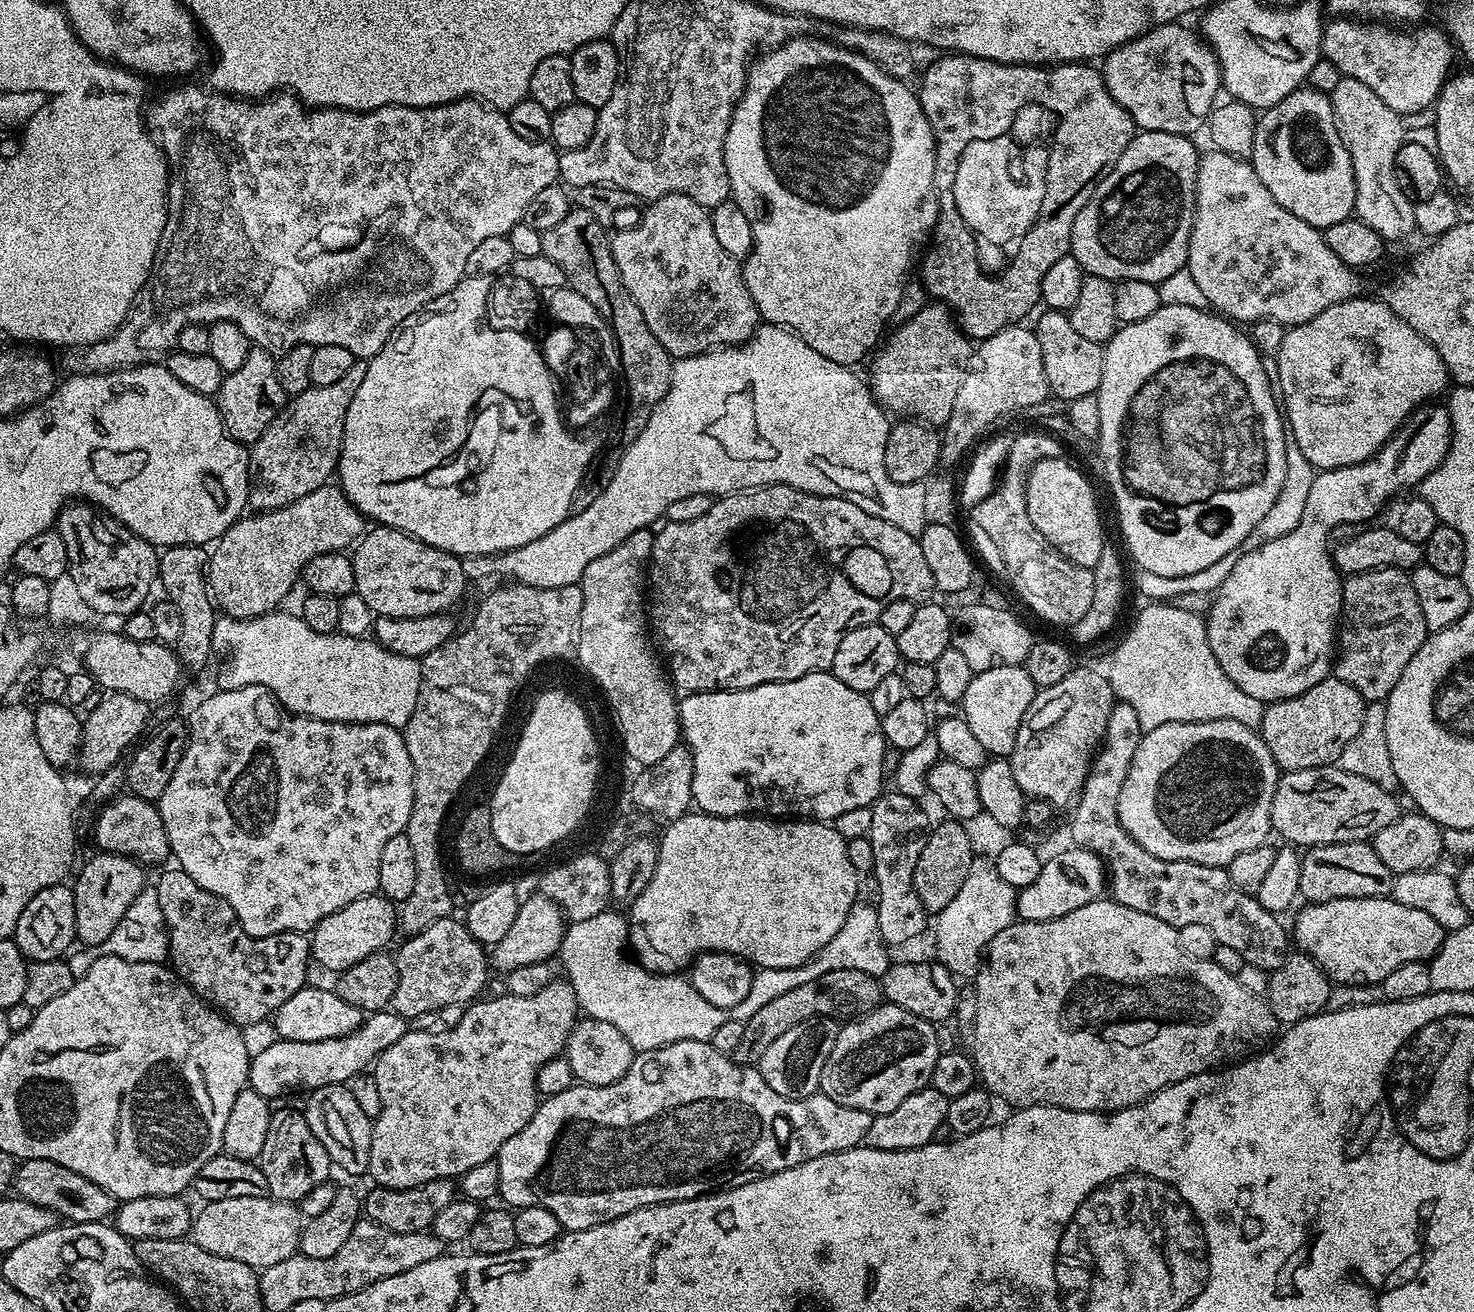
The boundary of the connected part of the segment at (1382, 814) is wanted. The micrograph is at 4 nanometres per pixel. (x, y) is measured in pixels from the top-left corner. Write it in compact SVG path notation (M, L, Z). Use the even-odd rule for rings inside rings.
M1338 766L1283 773L1270 806L1273 833L1300 850L1323 844L1369 841L1401 814L1395 793Z

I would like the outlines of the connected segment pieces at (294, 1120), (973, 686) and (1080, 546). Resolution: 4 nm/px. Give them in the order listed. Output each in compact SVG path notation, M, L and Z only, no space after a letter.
M277 1107L270 1118L270 1130L266 1130L266 1143L262 1145L259 1158L262 1174L266 1174L268 1195L274 1200L299 1202L314 1186L325 1183L334 1172L332 1160L326 1154L326 1146L314 1138L310 1122L306 1122L303 1111L296 1108Z
M1018 664L998 666L973 675L970 686L966 686L962 715L978 742L982 742L988 751L989 757L1011 757L1014 742L1018 738L1018 726L1022 726L1022 718L1026 710L1030 710L1030 702L1036 697L1037 691L1036 683L1028 671Z
M1046 458L1028 472L1026 482L1026 510L1038 534L1070 562L1093 569L1106 546L1104 524L1096 505L1092 484L1071 464L1068 458Z

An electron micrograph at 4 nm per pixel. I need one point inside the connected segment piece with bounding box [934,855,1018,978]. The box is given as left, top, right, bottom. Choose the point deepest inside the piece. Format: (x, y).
(985, 905)

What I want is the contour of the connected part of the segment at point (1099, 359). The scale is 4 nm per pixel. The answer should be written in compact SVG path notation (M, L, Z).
M1041 311L1040 321L1034 324L1038 344L1042 346L1042 364L1046 366L1046 382L1048 391L1053 397L1071 402L1091 396L1102 382L1102 366L1104 350L1098 342L1090 342L1082 338L1082 334L1070 326L1070 318L1066 312Z

